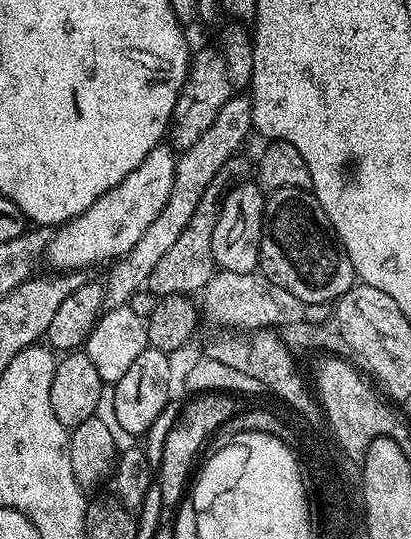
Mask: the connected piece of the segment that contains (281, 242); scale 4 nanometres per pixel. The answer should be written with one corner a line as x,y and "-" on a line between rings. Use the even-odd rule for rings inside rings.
285,187
263,202
259,269
275,285
293,291
304,306
334,303
356,284
355,268
339,242
329,215
310,189

